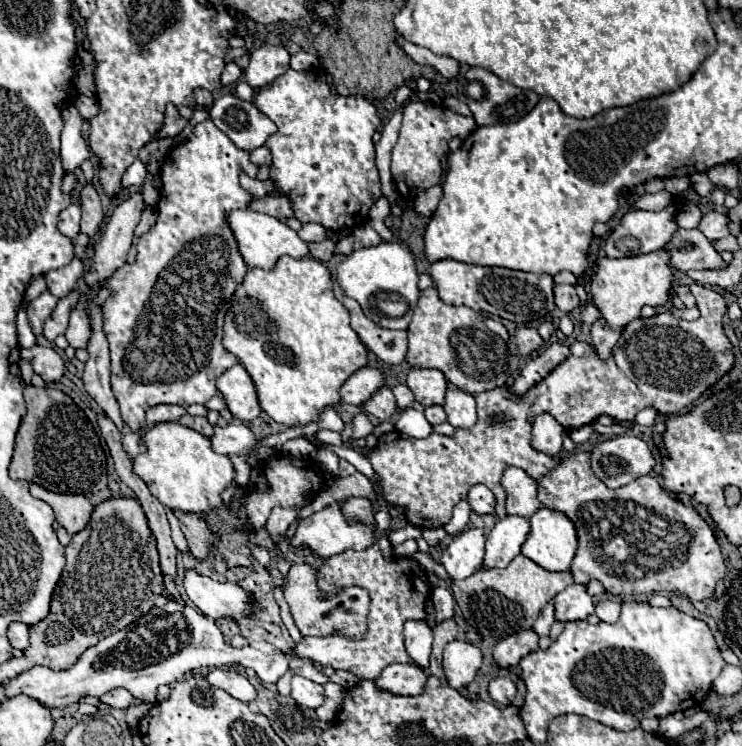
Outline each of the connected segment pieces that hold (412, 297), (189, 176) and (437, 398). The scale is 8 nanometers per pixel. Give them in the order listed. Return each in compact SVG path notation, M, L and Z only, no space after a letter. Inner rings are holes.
M380 242L378 246L356 250L350 256L346 256L344 262L338 264L336 280L350 298L360 302L366 316L374 318L374 322L378 322L380 326L390 326L392 330L406 330L406 326L410 324L412 310L420 298L420 288L418 288L418 270L408 246L400 242Z
M204 120L200 124L194 126L192 134L186 138L186 142L178 144L178 146L172 146L170 154L166 156L166 162L162 166L162 172L160 172L160 178L162 178L162 192L160 192L160 200L158 200L158 222L138 238L138 244L136 244L136 260L134 262L126 262L124 266L120 266L110 278L104 280L106 288L112 290L112 298L108 298L104 304L102 304L102 318L104 318L104 324L102 324L102 330L106 334L106 340L108 340L108 346L110 346L110 360L112 360L112 366L110 366L110 384L112 384L112 392L120 404L120 414L122 414L122 420L132 428L132 432L138 432L138 430L144 430L146 428L146 408L152 408L156 404L180 404L180 406L190 406L190 404L206 404L212 396L218 394L218 388L216 388L216 378L232 368L234 364L238 364L240 360L230 354L224 346L222 346L222 336L224 336L224 316L230 308L230 298L234 296L236 288L240 286L240 282L244 280L246 276L246 264L238 252L238 244L236 244L236 238L234 238L234 232L228 224L228 212L230 210L236 210L236 208L248 208L250 202L254 200L254 196L250 192L246 192L242 186L240 186L240 180L238 180L238 174L240 170L246 170L246 174L256 174L258 172L258 166L250 162L250 152L244 152L240 148L234 146L234 142L214 126L212 120Z
M412 368L408 374L408 386L416 400L424 406L444 406L448 380L440 370L434 368Z

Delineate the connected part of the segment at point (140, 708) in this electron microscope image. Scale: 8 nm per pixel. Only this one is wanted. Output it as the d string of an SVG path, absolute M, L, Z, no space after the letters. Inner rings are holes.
M134 704L128 708L128 714L126 714L126 724L136 730L138 728L138 722L148 714L148 710L152 708L154 704Z

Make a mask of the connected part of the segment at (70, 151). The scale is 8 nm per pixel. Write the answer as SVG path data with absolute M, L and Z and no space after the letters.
M68 104L62 110L64 118L64 130L62 130L62 164L64 170L76 170L86 158L92 156L84 136L82 136L82 124L84 118L78 114L76 106Z

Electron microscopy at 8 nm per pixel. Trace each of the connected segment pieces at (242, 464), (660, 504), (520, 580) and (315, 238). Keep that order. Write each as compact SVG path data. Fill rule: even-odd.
M230 456L234 470L236 470L236 484L238 486L248 486L250 484L250 472L252 468L246 462L246 456Z
M572 452L560 458L558 466L538 480L538 500L556 512L562 512L574 522L578 536L578 550L572 560L572 576L578 584L590 580L602 582L604 590L614 596L646 594L646 592L676 592L690 600L712 598L716 582L724 578L726 564L720 554L720 546L710 526L700 518L694 508L684 506L658 484L654 476L642 476L622 488L608 488L590 468L590 452ZM616 566L624 568L624 576L614 572Z
M522 554L506 568L478 570L464 580L450 582L452 596L456 598L466 622L494 640L504 640L510 634L530 630L540 610L566 586L570 586L570 572L548 572Z
M304 224L304 228L298 232L298 236L304 242L322 242L324 238L330 238L332 232L328 228L324 228L322 224Z

